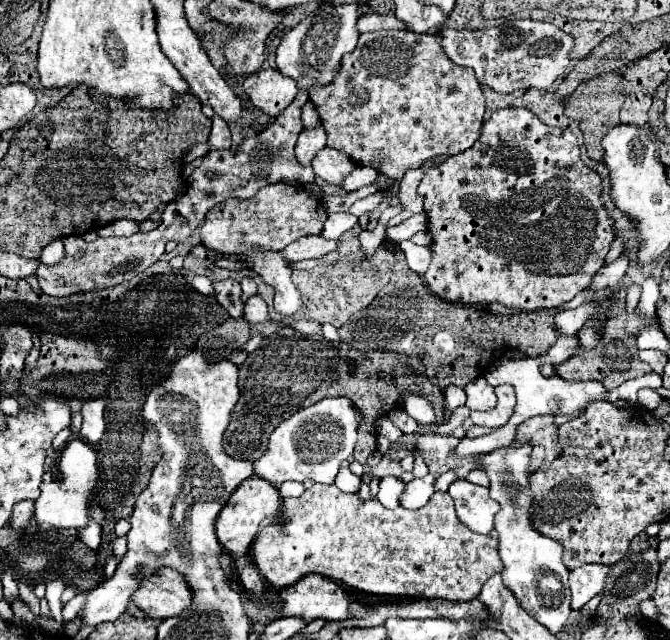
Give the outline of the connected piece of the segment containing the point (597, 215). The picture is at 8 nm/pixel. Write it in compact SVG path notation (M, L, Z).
M524 107L494 111L470 149L426 169L418 185L418 193L424 197L428 233L432 235L432 263L424 281L430 291L434 285L440 299L460 305L500 303L534 311L572 301L592 283L616 237L600 191L600 175L584 165L576 137L570 131L544 125Z

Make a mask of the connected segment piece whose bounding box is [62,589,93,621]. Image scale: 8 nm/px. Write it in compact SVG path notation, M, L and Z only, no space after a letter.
M93 589L77 594L63 607L62 614L65 621L74 619L84 605L85 599Z

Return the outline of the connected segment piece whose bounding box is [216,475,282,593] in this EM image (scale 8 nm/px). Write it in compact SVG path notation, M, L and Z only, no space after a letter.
M254 475L254 477L248 477L246 481L242 481L242 485L230 495L228 503L224 505L224 509L220 511L220 515L216 519L216 537L224 545L224 549L234 557L236 577L238 577L238 581L242 581L242 585L246 585L246 589L250 589L250 593L264 591L262 577L258 575L252 561L246 559L250 553L250 545L254 543L260 529L270 519L272 519L272 523L276 523L276 519L280 517L280 507L282 507L282 497L280 497L278 489L272 483Z

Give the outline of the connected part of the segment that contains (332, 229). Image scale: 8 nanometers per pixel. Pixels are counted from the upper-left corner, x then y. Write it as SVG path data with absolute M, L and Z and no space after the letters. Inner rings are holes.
M332 213L326 219L322 235L330 237L330 239L338 239L344 231L352 229L356 223L358 223L358 217L352 213Z

